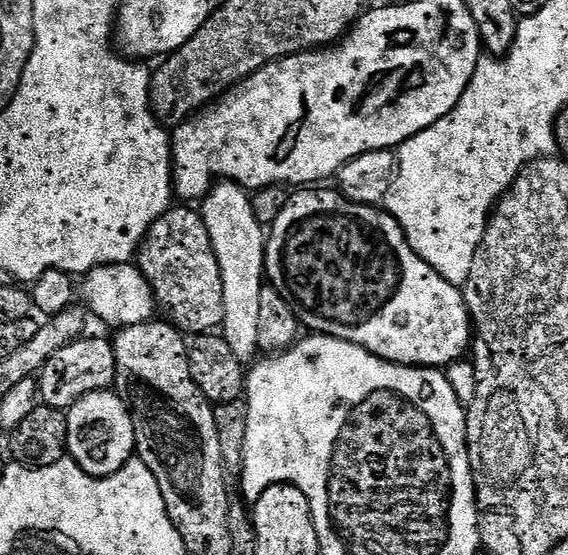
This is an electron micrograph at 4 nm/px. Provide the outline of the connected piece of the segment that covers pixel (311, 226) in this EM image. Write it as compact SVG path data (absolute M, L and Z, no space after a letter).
M303 188L287 199L285 212L265 238L265 278L289 303L308 331L352 342L398 366L446 368L472 349L471 314L460 287L449 284L405 240L401 224L386 209L349 200L338 189Z

